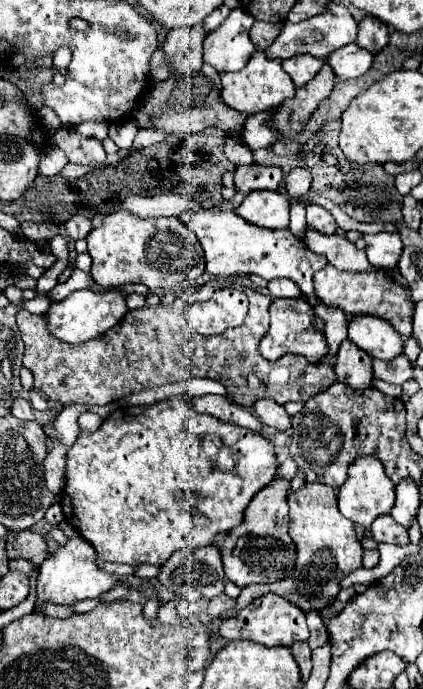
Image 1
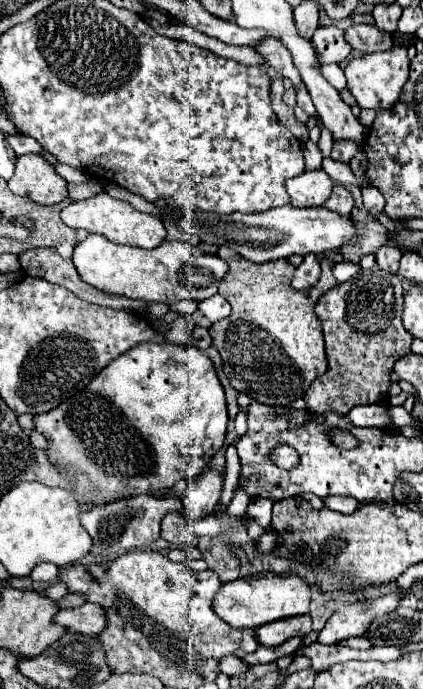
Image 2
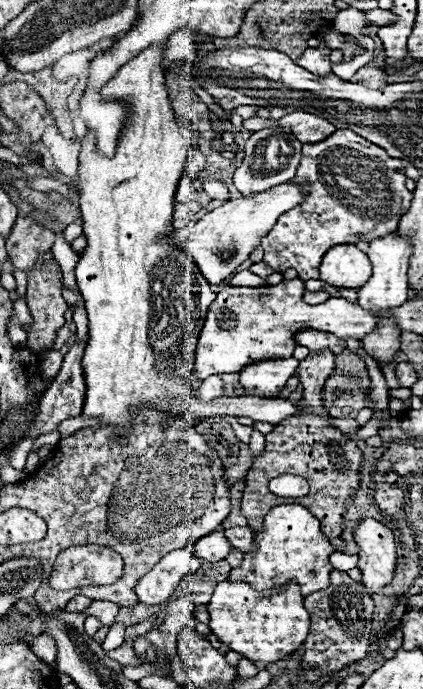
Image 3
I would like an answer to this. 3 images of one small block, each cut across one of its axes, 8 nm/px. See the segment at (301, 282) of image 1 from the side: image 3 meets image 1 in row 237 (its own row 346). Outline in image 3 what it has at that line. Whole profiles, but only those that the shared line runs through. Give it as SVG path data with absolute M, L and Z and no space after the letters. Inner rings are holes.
M300 278L294 280L284 280L276 286L266 286L266 288L248 288L248 286L226 286L222 292L218 292L216 300L210 304L208 316L204 320L204 328L198 338L196 346L196 356L194 356L194 376L198 380L204 380L212 374L232 374L240 372L246 364L252 364L256 360L266 360L274 356L292 356L294 348L298 346L294 342L294 334L302 328L314 328L322 332L332 332L342 340L356 338L362 340L370 332L374 332L378 324L378 316L374 312L364 310L360 304L348 302L344 298L328 298L326 302L318 306L310 306L302 300L304 294L304 282Z

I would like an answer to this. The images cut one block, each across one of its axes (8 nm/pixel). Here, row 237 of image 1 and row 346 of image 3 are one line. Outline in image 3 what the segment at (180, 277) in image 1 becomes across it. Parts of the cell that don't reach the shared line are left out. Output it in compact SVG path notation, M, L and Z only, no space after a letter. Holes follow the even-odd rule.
M148 46L144 52L128 60L126 66L122 66L100 90L102 100L118 100L124 102L128 108L128 116L118 136L114 156L104 156L96 150L96 136L92 132L88 132L80 140L78 174L72 184L80 192L82 228L88 244L76 264L76 282L84 296L90 320L90 340L82 362L88 386L82 416L102 418L106 424L114 426L128 426L128 420L136 414L134 406L150 404L148 408L184 418L230 414L250 416L256 422L266 420L270 424L280 424L282 420L286 420L286 416L298 414L298 408L290 400L236 396L220 398L208 404L194 398L194 390L200 386L200 382L192 378L192 360L208 306L212 304L216 294L210 290L210 284L206 282L202 272L198 272L198 266L190 260L190 256L176 248L174 242L170 242L174 194L186 164L188 148L168 102L162 68L164 52L166 46Z

